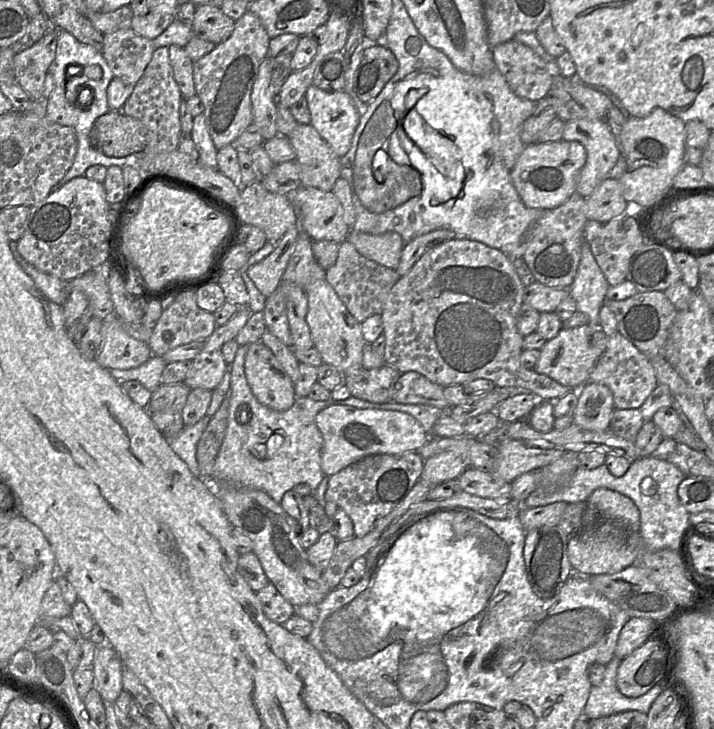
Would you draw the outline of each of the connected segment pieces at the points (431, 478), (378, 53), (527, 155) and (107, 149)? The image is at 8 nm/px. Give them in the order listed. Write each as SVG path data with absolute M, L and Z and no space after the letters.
M442 452L425 460L420 481L431 488L458 479L467 468L466 463L456 453Z
M368 44L363 51L354 80L354 93L360 104L374 100L398 71L394 54L383 44Z
M577 141L535 142L525 145L511 170L512 183L530 208L550 210L564 204L576 192L580 170L586 162L586 150Z
M110 110L95 121L89 139L91 146L107 157L136 156L147 145L147 129L122 110Z

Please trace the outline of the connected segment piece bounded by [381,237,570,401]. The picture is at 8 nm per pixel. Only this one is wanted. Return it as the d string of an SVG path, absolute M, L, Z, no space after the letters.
M456 237L434 245L415 262L407 274L399 277L383 305L381 318L385 336L385 364L396 369L400 374L409 371L417 372L431 382L442 386L464 385L476 379L487 379L491 380L496 387L522 387L535 395L538 400L556 401L570 389L546 375L537 373L534 369L524 367L520 361L520 355L524 349L524 337L518 330L517 321L519 311L524 303L524 290L525 286L513 267L512 259L499 249L464 237Z

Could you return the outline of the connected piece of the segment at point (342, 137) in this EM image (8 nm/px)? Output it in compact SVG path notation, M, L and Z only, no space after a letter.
M311 85L304 96L311 116L310 124L339 156L351 147L352 138L359 123L361 111L345 91L327 92Z

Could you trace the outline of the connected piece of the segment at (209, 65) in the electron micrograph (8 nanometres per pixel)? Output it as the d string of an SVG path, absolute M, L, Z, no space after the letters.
M247 11L235 21L229 38L217 44L208 55L194 63L196 94L204 104L204 117L217 150L229 146L243 132L252 128L251 93L261 63L268 56L270 37L260 19Z

